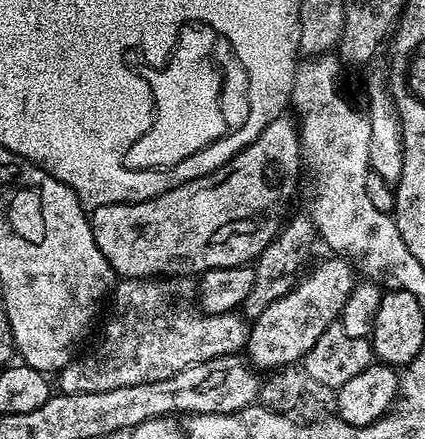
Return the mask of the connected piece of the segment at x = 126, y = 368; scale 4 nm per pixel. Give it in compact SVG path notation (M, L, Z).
M165 277L121 279L111 291L113 312L105 323L105 336L102 337L101 344L90 355L82 354L61 368L56 376L57 383L61 386L58 387L60 394L103 393L111 389L123 389L127 385L147 385L151 381L163 381L191 365L211 361L220 355L238 354L248 344L250 324L240 314L199 313L193 317L193 309L180 303L181 295L173 283L176 282Z

